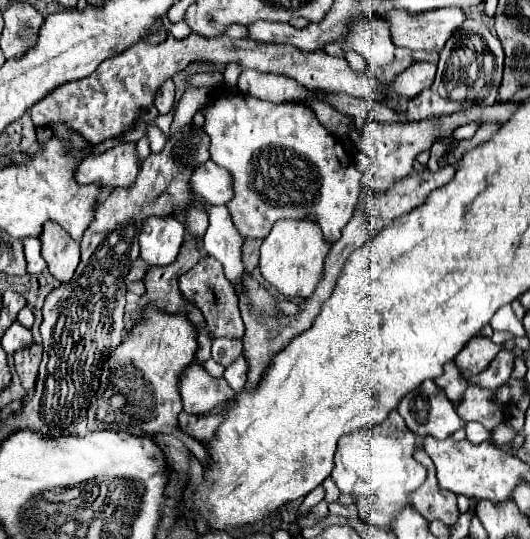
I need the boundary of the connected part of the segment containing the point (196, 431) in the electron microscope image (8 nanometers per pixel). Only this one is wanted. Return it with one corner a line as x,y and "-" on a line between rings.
181,412
179,424
189,436
193,436
197,440
211,440
215,436
219,424
223,422
223,418
225,418
225,412
219,412
213,416
191,416
187,412

